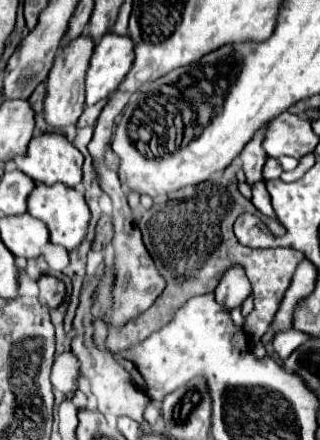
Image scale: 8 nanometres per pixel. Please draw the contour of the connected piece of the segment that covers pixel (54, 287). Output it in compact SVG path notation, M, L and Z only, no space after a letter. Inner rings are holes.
M43 275L39 281L39 301L47 307L47 309L57 309L63 299L65 299L65 285L63 281Z

